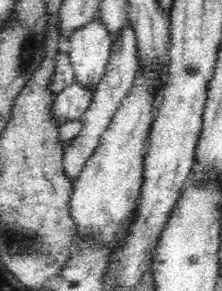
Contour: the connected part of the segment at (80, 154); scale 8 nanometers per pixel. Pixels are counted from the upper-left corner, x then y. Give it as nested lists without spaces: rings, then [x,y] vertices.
[[[128,19],[126,25],[120,30],[120,33],[115,36],[109,63],[106,64],[105,74],[99,83],[97,83],[97,87],[93,92],[92,102],[82,115],[82,131],[65,148],[64,168],[69,177],[76,178],[83,171],[85,162],[99,146],[101,135],[107,131],[117,108],[121,105],[121,101],[129,93],[139,67],[137,36],[135,36],[132,21]]]

